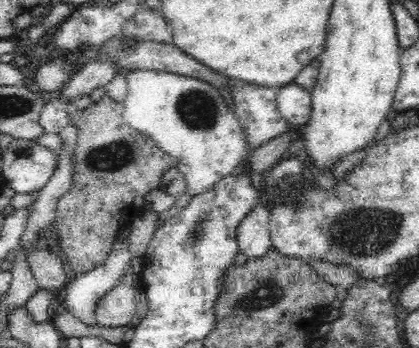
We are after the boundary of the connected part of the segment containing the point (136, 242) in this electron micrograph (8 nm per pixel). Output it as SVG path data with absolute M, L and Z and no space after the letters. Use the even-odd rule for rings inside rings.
M145 208L144 211L131 220L132 231L128 236L129 253L132 257L143 258L147 252L148 244L159 226L159 213Z

